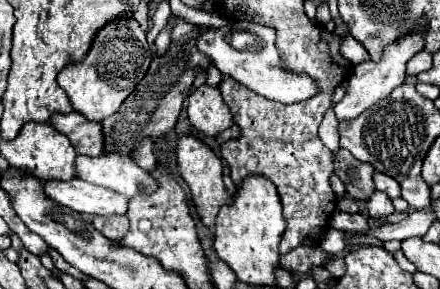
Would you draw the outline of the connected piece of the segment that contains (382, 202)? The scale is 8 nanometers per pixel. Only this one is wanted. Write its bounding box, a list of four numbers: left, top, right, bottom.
[367,191,395,221]

